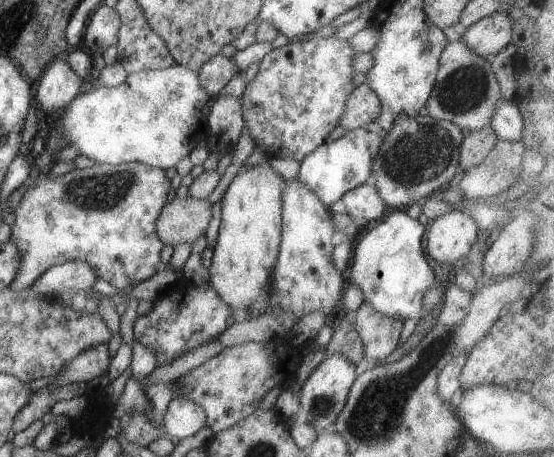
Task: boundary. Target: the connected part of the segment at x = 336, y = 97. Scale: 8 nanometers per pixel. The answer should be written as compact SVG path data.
M315 35L304 41L289 41L265 54L254 81L246 84L244 93L238 99L244 126L251 133L254 147L269 159L295 159L301 162L306 155L327 144L329 133L340 125L349 96L356 88L353 84L353 76L356 75L353 72L353 57L356 53L348 39Z

